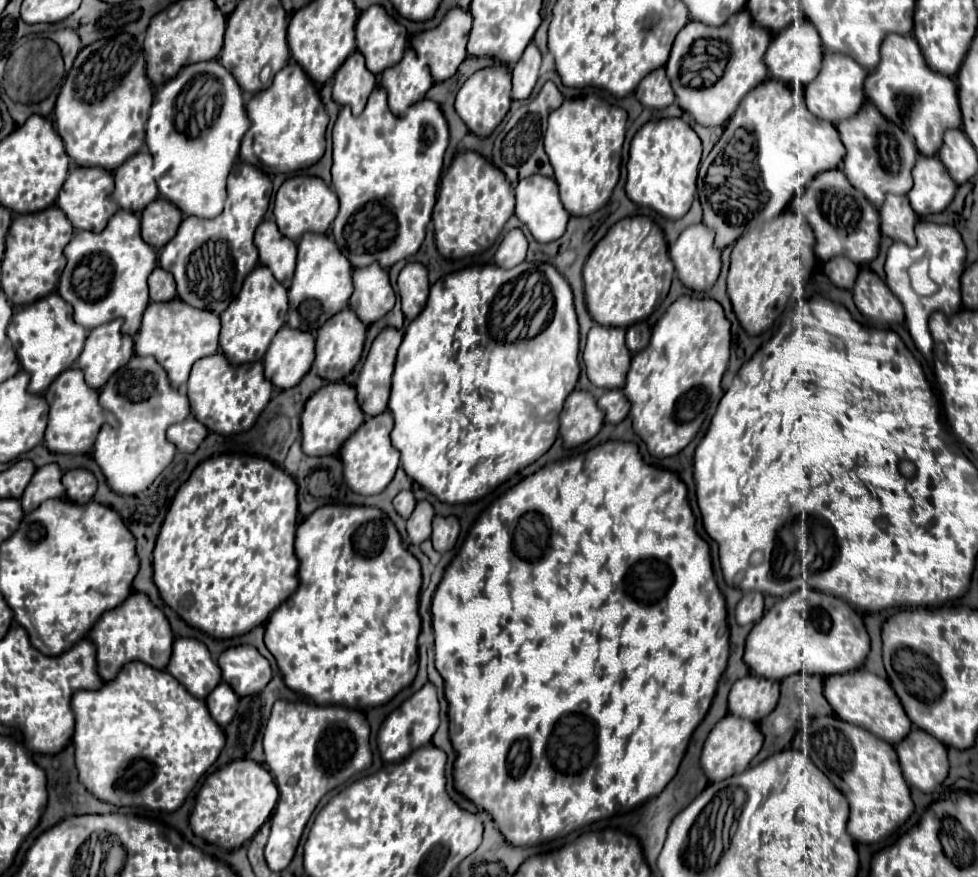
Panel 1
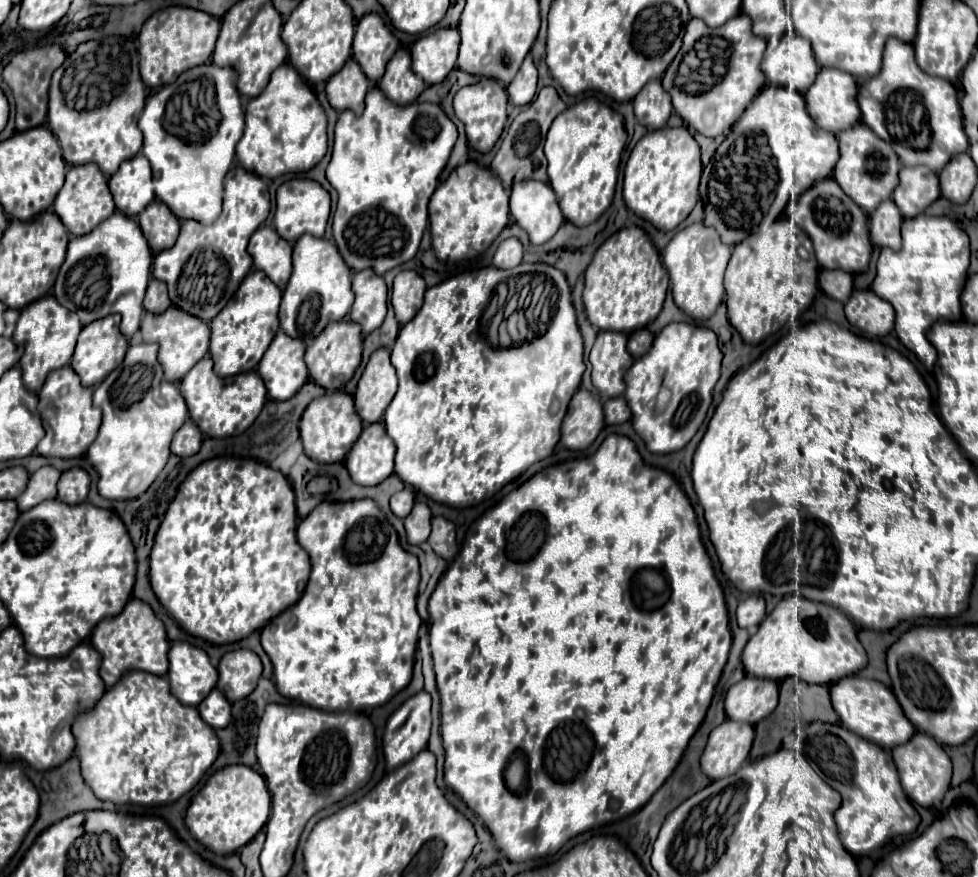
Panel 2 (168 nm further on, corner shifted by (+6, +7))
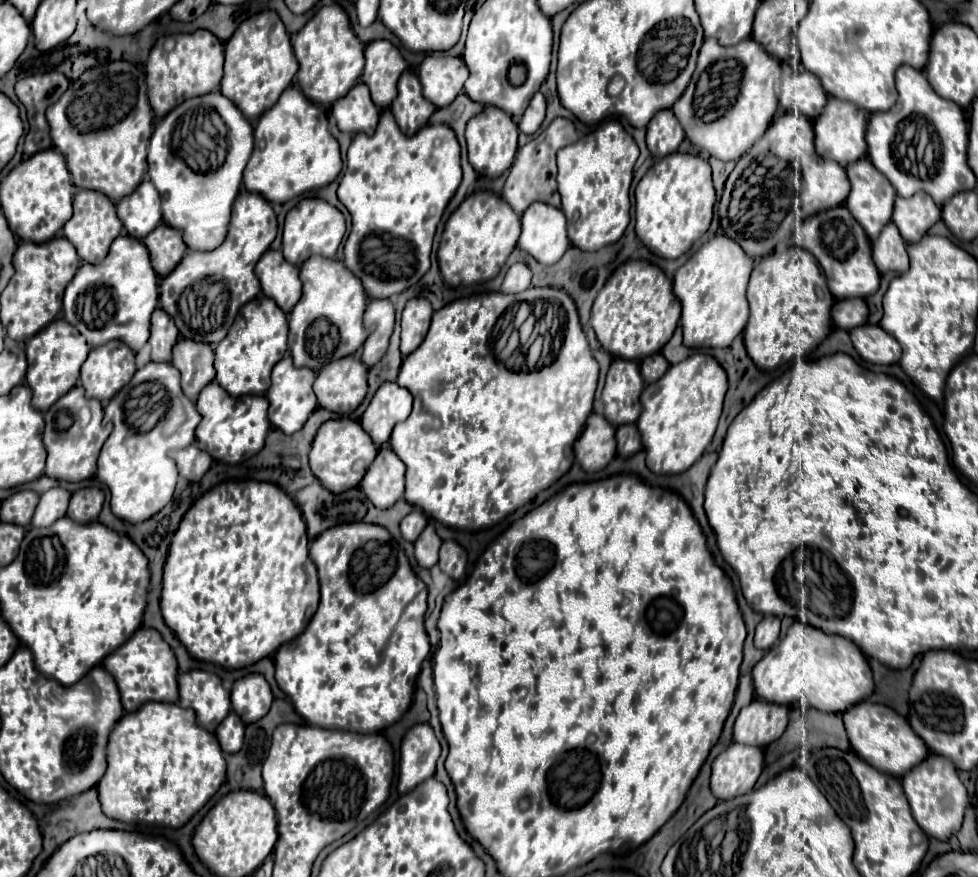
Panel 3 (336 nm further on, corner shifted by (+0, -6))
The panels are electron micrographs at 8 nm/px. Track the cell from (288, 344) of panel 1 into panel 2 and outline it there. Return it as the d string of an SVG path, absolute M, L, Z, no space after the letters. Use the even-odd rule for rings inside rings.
M280 331L258 363L268 395L276 401L292 399L304 383L308 383L308 369L304 367L304 341L292 339Z

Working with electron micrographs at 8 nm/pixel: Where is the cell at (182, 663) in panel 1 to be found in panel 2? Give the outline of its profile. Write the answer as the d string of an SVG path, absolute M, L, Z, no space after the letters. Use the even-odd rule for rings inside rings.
M172 643L170 653L170 687L180 703L198 707L216 687L218 671L212 667L208 655L188 643Z

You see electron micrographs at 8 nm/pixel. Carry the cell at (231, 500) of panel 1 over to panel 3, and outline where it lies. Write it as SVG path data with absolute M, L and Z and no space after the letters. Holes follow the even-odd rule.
M228 480L204 492L182 518L162 578L160 608L192 658L224 668L244 668L270 656L280 644L296 638L318 608L320 584L308 558L306 522L292 498L276 484Z

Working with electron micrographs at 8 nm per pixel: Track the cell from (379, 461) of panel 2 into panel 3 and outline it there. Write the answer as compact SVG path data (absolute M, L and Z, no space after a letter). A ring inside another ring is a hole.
M380 448L378 456L366 470L360 482L360 490L378 508L390 508L404 494L404 472L406 466L394 454L392 448Z

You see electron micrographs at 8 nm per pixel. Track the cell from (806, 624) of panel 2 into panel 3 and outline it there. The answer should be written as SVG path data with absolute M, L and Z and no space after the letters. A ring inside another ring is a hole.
M798 620L788 628L786 636L780 638L778 644L774 644L774 648L770 648L768 654L754 666L752 678L754 678L756 696L762 700L770 700L776 704L790 704L790 702L802 700L802 696L804 696L810 706L814 706L822 712L834 712L834 714L840 714L848 706L866 700L874 690L870 666L868 666L866 658L862 656L862 652L858 652L856 644L850 644L850 640L846 640L844 636L830 636L830 634L822 632L820 628L802 624Z

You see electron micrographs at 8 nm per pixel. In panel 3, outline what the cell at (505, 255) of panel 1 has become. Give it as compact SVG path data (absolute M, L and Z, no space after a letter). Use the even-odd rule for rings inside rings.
M516 262L510 266L510 270L506 272L506 278L502 282L502 292L504 294L516 294L516 292L522 292L530 286L530 278L532 278L532 272L526 264L522 262Z

